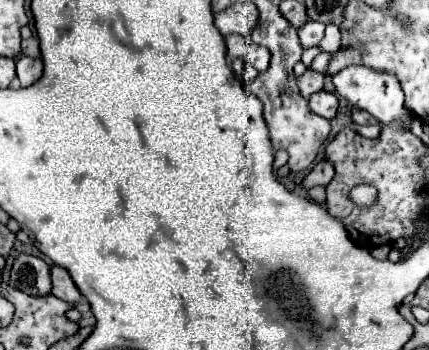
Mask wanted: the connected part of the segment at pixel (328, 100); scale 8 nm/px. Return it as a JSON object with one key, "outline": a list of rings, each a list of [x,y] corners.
{"outline":[[[318,92],[314,96],[310,96],[310,110],[316,112],[318,116],[324,116],[328,120],[332,120],[336,116],[336,110],[338,110],[338,98],[330,92]]]}

